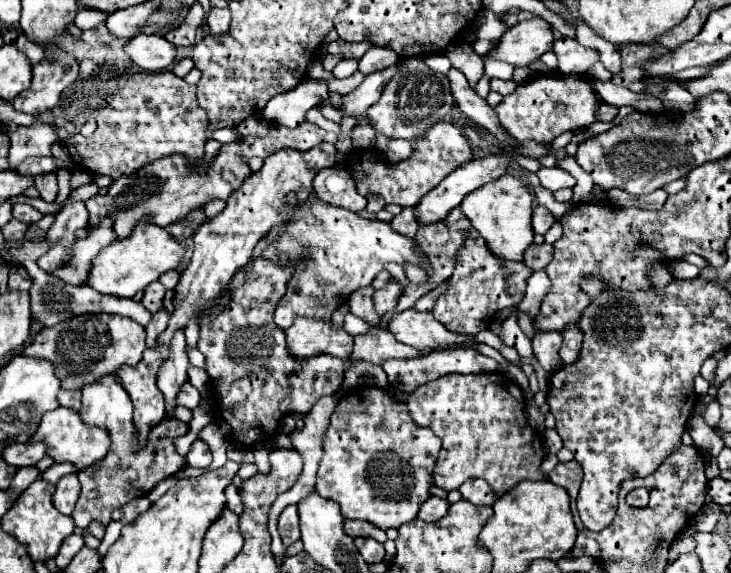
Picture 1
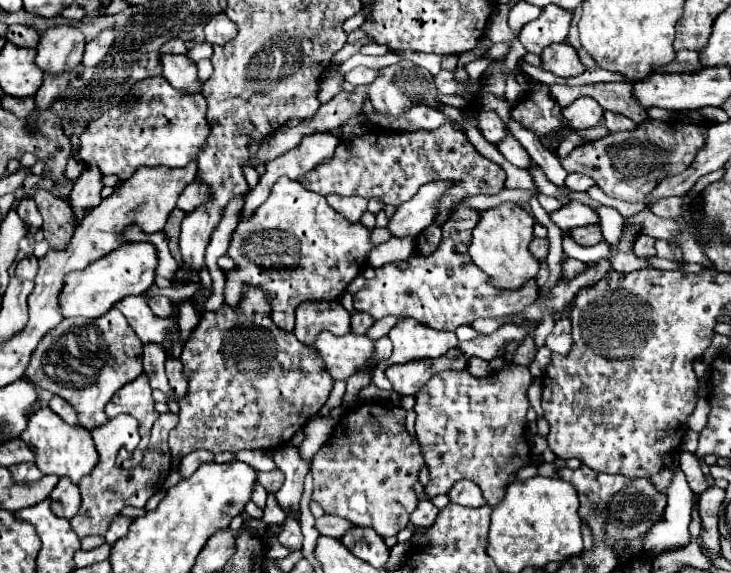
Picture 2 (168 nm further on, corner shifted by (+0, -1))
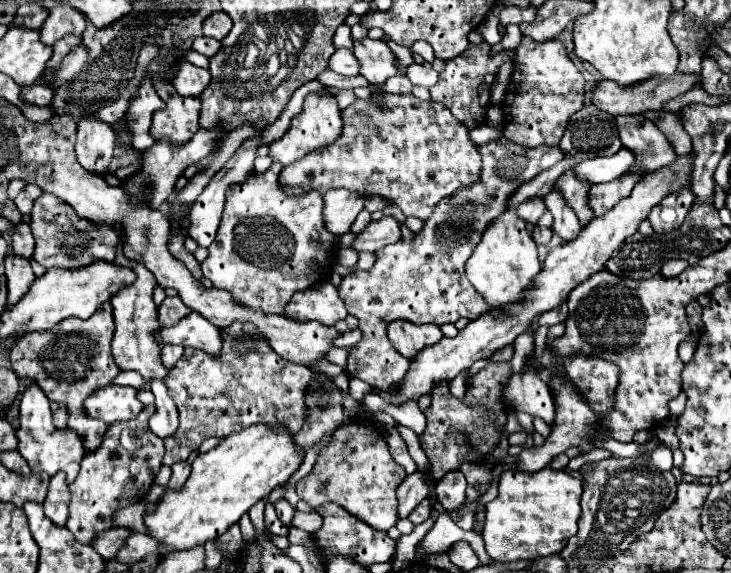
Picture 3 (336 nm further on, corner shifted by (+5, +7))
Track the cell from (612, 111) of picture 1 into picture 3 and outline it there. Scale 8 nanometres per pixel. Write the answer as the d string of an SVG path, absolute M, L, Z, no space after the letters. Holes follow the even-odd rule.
M647 115L617 117L617 127L621 143L637 155L639 167L647 173L655 173L657 169L667 167L669 159L675 159L671 143Z

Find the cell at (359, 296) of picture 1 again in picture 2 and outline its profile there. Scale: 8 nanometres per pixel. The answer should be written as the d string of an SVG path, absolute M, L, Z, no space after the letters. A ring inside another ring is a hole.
M352 313L352 333L366 333L374 325L374 319L368 313Z

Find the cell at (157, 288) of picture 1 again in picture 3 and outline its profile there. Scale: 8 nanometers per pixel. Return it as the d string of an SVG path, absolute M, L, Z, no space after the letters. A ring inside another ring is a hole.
M165 297L163 305L159 307L159 321L165 327L173 327L177 321L187 317L189 313L191 313L191 309L185 309L185 305L181 305L179 297Z

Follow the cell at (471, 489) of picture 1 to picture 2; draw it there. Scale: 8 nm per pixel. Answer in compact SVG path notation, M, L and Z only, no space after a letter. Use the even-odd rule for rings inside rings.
M458 481L450 493L448 493L452 503L466 505L466 507L482 507L486 505L486 499L482 497L482 491L474 481Z

